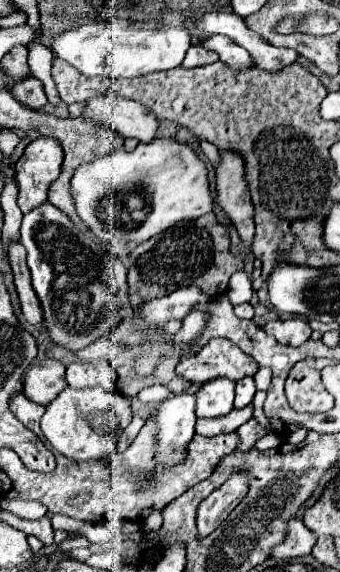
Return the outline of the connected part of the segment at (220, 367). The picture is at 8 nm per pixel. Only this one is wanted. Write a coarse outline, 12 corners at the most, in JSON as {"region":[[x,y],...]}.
{"region":[[226,338],[182,356],[176,374],[192,384],[254,376],[258,364]]}

